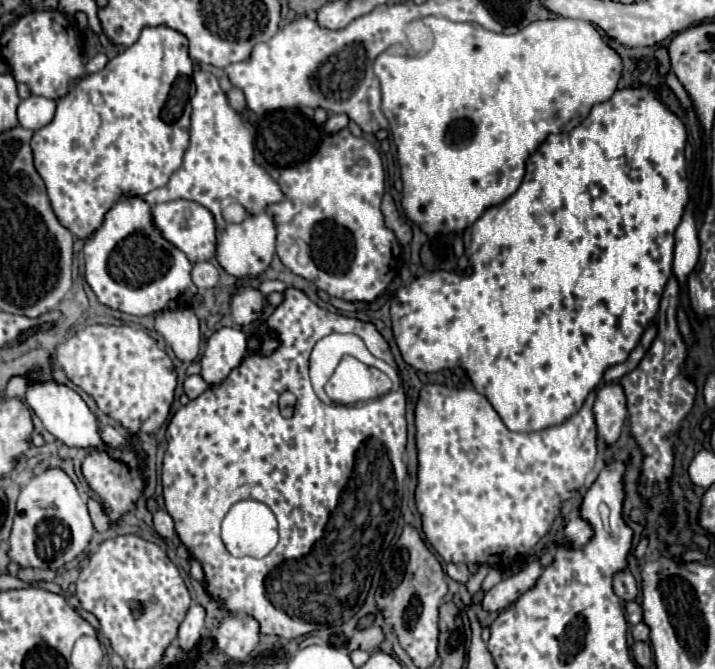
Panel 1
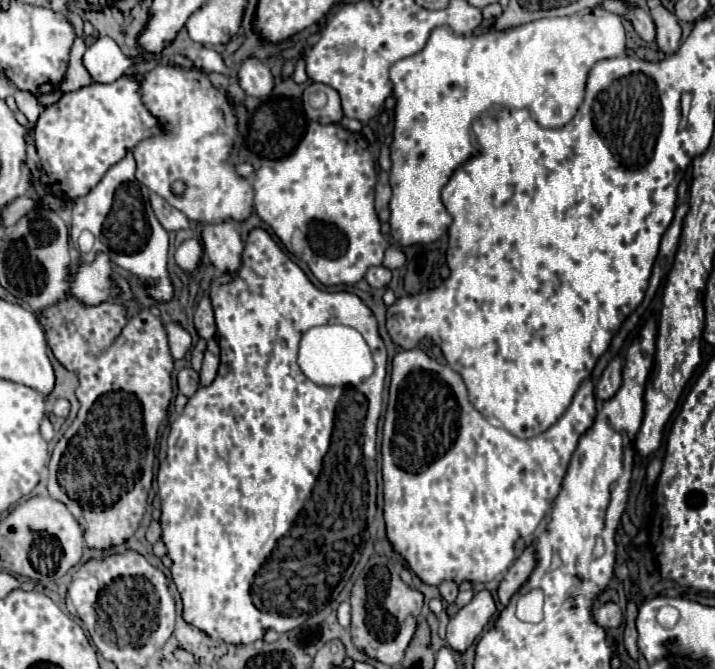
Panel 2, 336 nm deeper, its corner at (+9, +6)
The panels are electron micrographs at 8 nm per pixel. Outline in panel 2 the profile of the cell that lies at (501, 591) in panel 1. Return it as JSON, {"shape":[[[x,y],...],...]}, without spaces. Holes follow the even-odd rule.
{"shape":[[[479,591],[447,625],[447,643],[453,651],[465,653],[495,613],[495,601],[489,591]]]}

